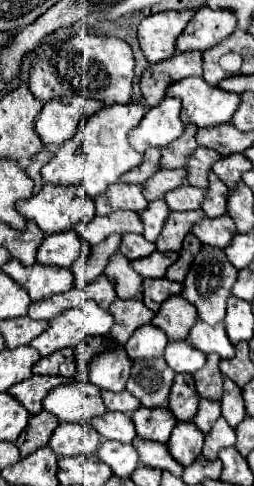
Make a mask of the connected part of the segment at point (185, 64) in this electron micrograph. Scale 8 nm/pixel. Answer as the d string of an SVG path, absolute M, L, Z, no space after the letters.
M176 52L170 60L148 66L142 74L140 88L148 106L156 106L164 100L166 88L182 78L202 76L202 52Z

